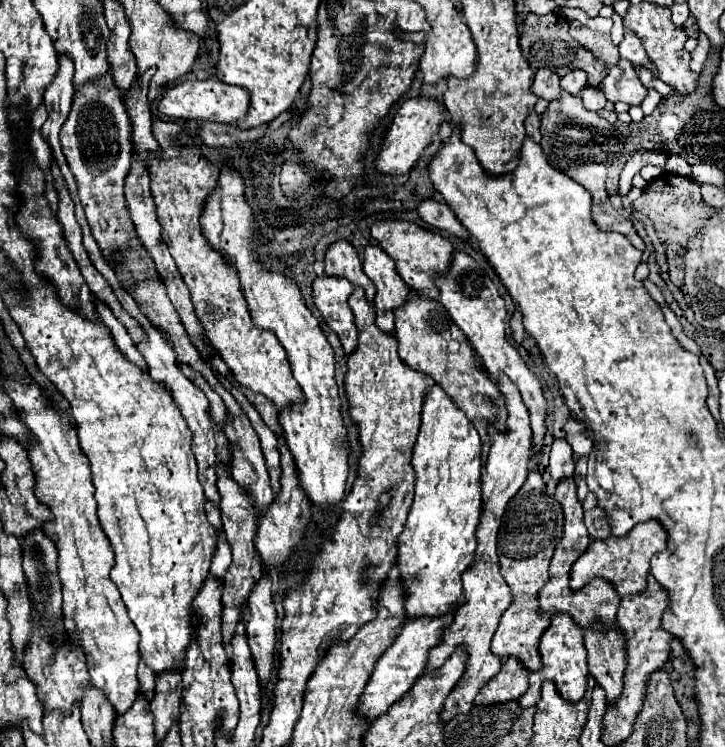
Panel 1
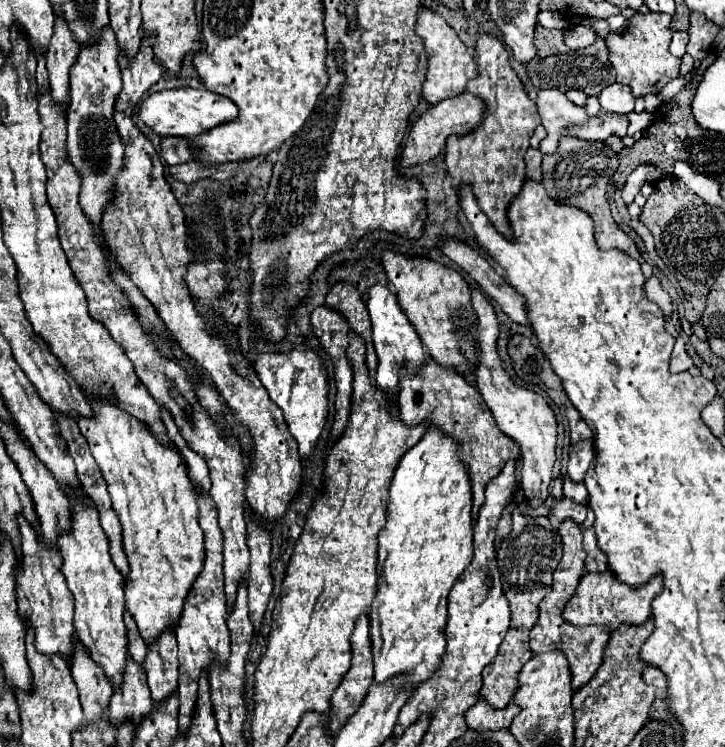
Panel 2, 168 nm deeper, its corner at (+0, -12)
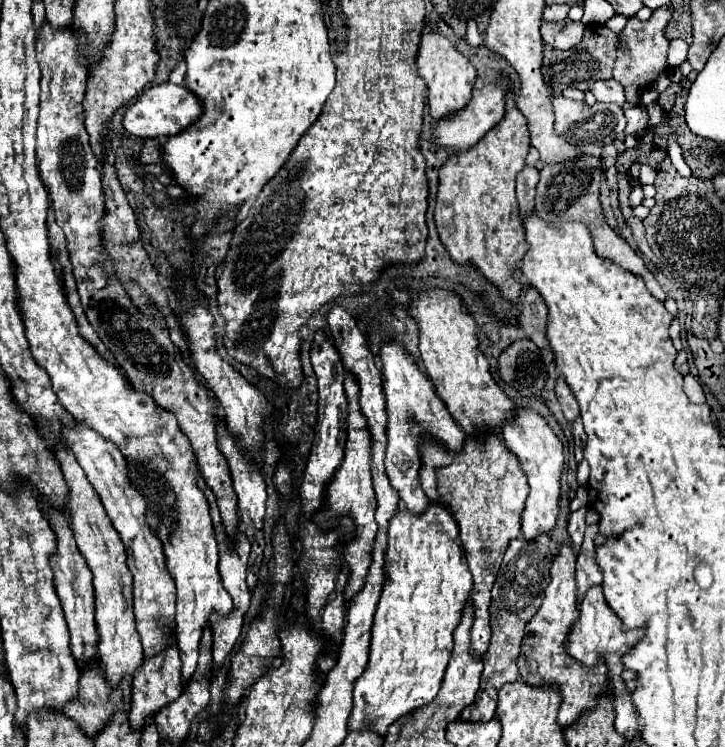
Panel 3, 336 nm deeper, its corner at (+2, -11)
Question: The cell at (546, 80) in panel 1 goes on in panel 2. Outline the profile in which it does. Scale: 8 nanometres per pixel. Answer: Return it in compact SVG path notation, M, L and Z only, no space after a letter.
M540 90L538 92L538 114L542 118L542 126L546 128L548 136L540 142L540 152L542 154L552 154L558 148L558 142L564 136L574 136L580 140L590 140L590 142L604 142L608 136L616 134L620 138L626 136L626 128L628 128L628 118L624 114L616 114L616 112L600 112L598 116L590 116L586 112L586 108L580 108L576 104L572 104L564 92L560 90Z

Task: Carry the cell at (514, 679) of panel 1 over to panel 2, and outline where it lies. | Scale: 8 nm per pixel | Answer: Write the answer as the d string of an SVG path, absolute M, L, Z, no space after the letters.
M474 704L466 714L466 724L472 730L502 730L502 728L510 728L512 718L520 712L520 708L516 708L516 704L508 704L504 710L496 712L494 708L488 708L488 704Z

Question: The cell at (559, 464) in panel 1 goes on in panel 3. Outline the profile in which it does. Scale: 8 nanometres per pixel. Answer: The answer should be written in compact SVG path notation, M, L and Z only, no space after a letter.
M580 507L578 511L570 513L570 517L568 517L568 535L570 535L576 551L582 543L582 537L584 537L584 529L586 529L584 519L586 519L586 507Z

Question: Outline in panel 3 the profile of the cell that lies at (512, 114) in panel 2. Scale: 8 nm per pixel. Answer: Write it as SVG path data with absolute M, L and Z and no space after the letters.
M508 89L504 119L474 147L452 155L440 169L440 185L434 209L436 227L450 257L460 265L472 261L478 271L512 301L518 299L522 289L520 281L512 277L512 271L518 269L520 259L528 251L514 193L514 181L526 163L528 149L528 121L514 103L514 91Z

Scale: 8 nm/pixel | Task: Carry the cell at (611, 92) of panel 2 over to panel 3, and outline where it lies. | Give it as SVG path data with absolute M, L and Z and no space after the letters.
M614 79L596 81L590 91L594 93L596 101L600 101L600 103L616 103L616 105L620 105L620 107L626 105L624 87L622 87L618 81L614 81Z

